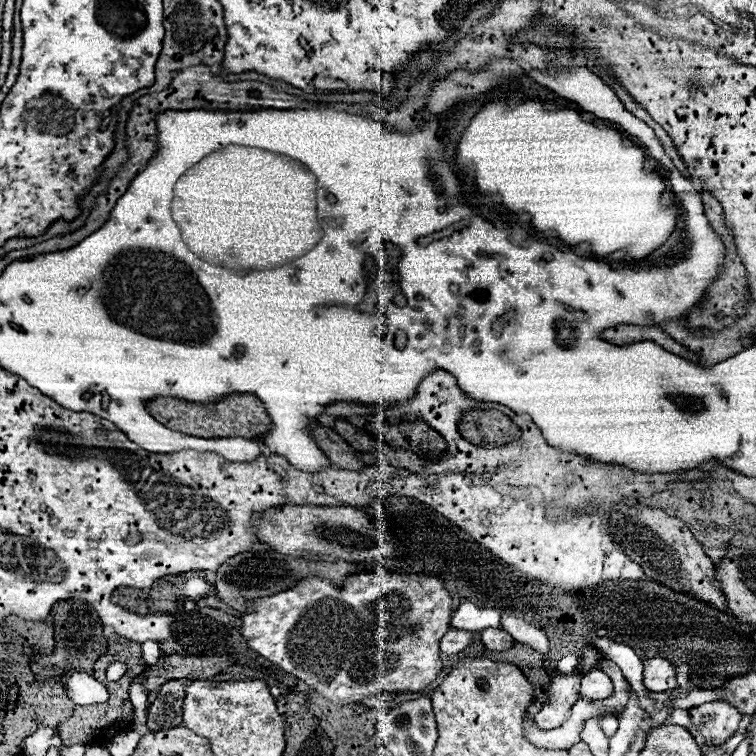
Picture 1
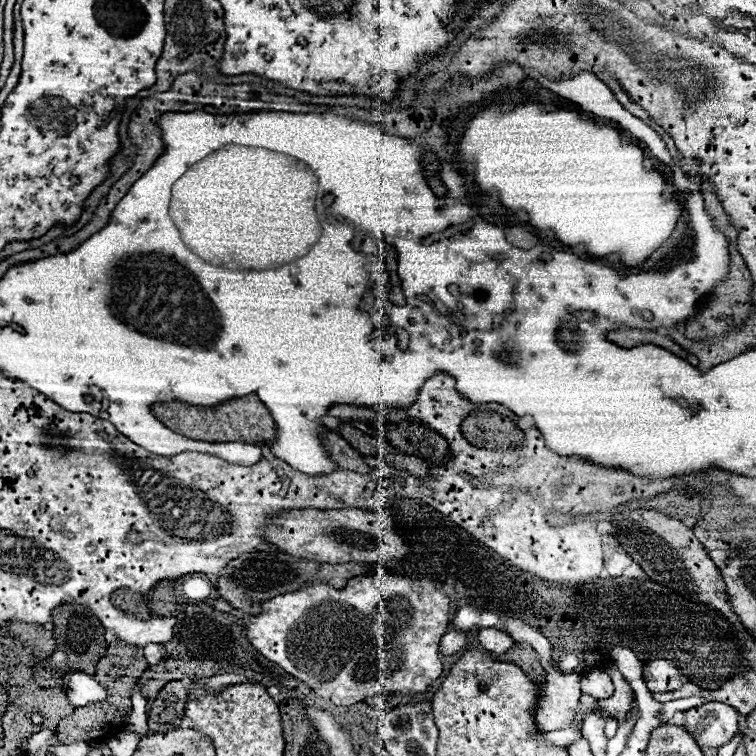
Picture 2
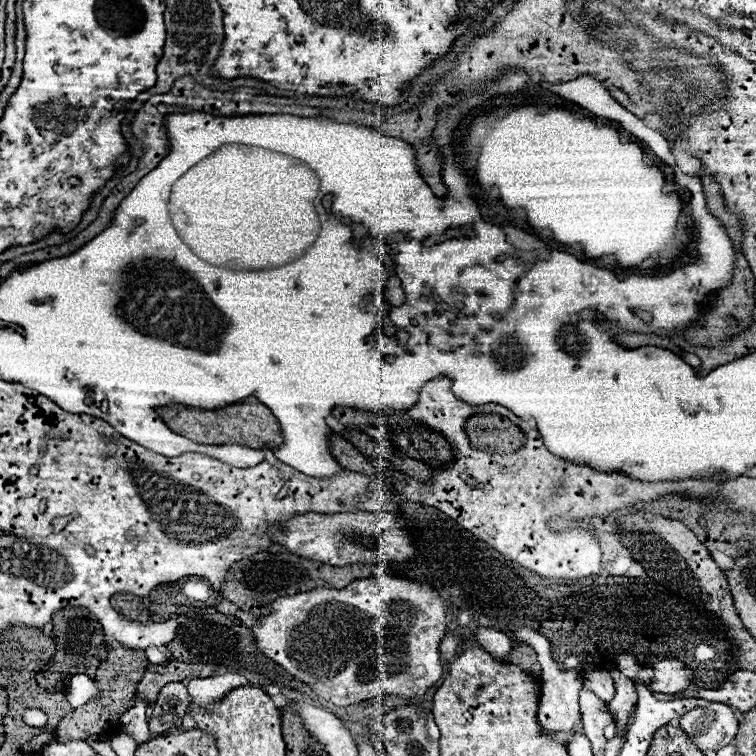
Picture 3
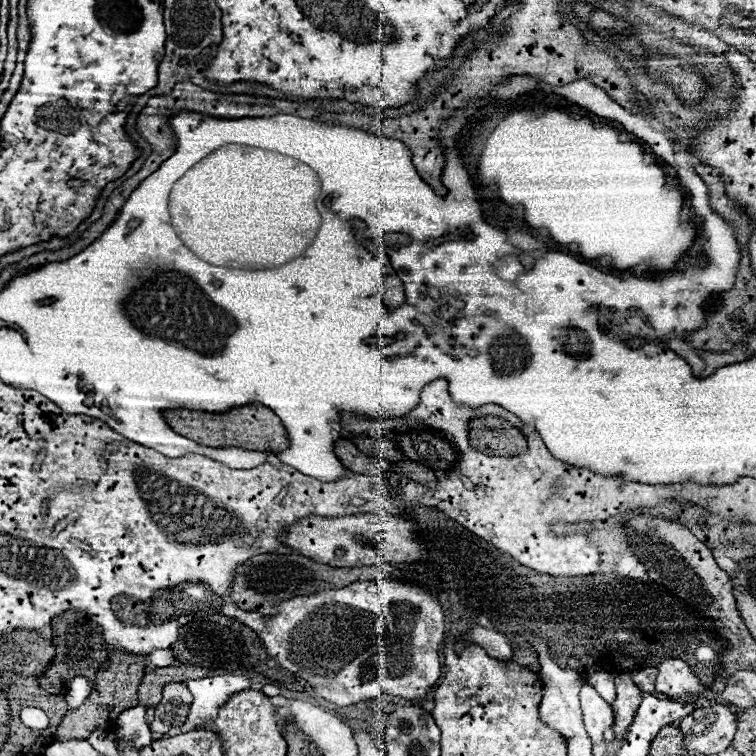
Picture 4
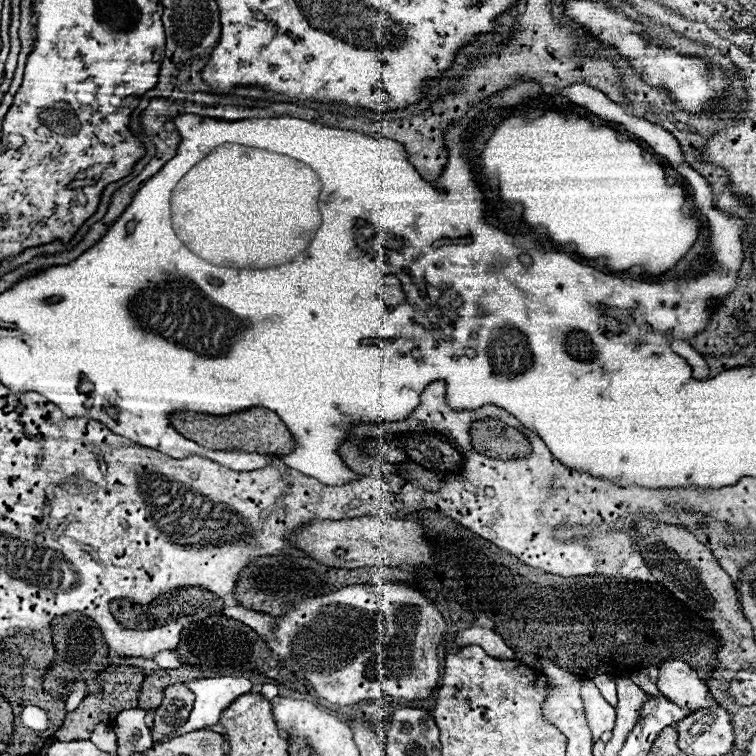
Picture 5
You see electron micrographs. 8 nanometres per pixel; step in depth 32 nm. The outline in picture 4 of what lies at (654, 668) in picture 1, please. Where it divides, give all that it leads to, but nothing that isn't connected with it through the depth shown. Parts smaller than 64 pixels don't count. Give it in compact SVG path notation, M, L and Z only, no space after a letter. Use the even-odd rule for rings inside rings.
M666 660L658 666L658 678L656 678L656 690L660 694L666 694L674 702L692 702L694 708L710 706L714 704L704 696L706 688L700 684L696 674L690 670L690 666L682 660Z

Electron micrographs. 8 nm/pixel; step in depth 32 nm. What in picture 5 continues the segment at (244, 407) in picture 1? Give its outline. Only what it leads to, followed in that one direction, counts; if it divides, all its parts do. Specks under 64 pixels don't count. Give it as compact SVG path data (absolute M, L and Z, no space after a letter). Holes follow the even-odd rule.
M254 408L254 410L230 414L230 416L182 412L182 414L172 414L172 424L182 436L210 450L244 450L244 452L256 452L264 456L278 456L278 458L294 450L294 436L286 428L286 424L280 420L280 416L266 408Z

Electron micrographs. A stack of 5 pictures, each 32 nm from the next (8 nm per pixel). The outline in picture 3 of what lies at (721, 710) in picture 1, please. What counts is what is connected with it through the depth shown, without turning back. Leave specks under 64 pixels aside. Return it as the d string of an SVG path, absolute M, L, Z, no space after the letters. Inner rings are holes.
M712 702L680 718L680 728L700 752L718 752L728 746L738 730L738 716L728 704Z

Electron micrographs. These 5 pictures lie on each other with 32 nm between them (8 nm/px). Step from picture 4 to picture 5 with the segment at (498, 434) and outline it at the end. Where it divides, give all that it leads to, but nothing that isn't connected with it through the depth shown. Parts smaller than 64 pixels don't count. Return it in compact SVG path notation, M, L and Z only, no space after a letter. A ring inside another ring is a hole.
M486 418L486 420L474 422L470 436L476 452L488 458L516 460L532 454L530 442L518 430L506 426L500 420Z

